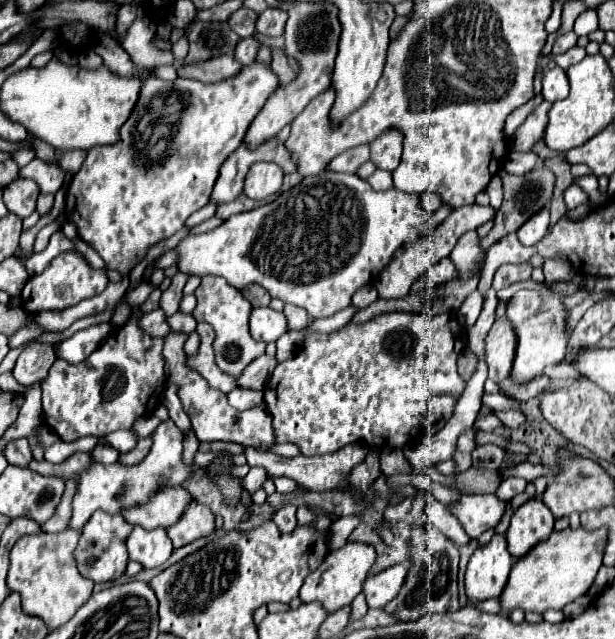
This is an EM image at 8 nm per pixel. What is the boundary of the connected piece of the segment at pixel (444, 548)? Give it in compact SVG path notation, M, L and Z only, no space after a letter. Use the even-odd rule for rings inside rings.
M423 525L423 541L417 541L417 545L409 547L409 573L405 577L405 583L399 591L399 595L389 601L385 607L387 613L395 615L401 621L415 621L427 613L451 613L459 609L457 601L457 565L459 565L459 549L457 545L447 539L441 531L437 533L433 527ZM415 589L427 589L427 595L421 597L413 595Z

